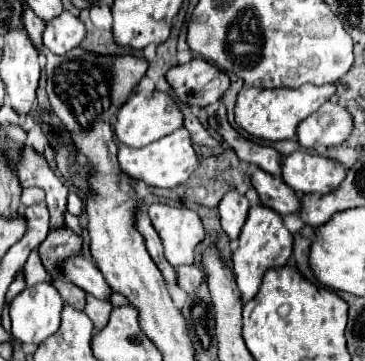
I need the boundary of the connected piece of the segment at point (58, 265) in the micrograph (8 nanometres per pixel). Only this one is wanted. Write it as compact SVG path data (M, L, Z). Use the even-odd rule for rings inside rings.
M65 227L59 231L49 231L45 241L39 245L39 255L49 277L53 281L61 279L65 259L81 255L81 249L83 249L81 237L77 237L71 229Z

